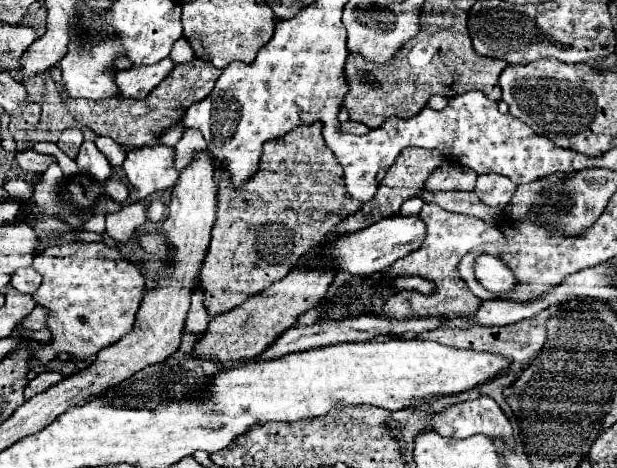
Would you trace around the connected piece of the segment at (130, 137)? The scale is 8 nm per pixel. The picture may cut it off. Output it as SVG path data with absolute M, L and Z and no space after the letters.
M192 58L188 64L178 64L144 100L72 100L66 98L68 112L78 120L84 122L92 132L100 136L110 136L118 144L126 148L142 148L152 146L158 142L160 132L168 128L168 124L176 124L176 120L182 120L184 112L198 100L204 100L210 90L214 88L216 78L222 74L222 70L212 68L212 64Z

